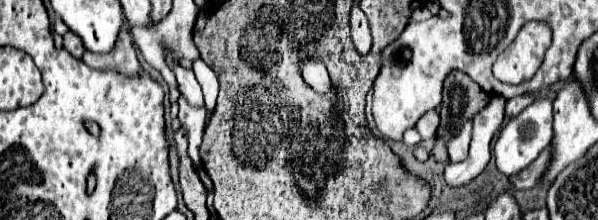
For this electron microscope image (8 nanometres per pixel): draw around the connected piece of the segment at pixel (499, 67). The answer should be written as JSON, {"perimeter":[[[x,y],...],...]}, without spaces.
{"perimeter":[[[526,22],[514,42],[498,56],[494,64],[496,78],[510,84],[530,80],[542,64],[544,52],[550,46],[550,38],[552,30],[548,22]]]}

